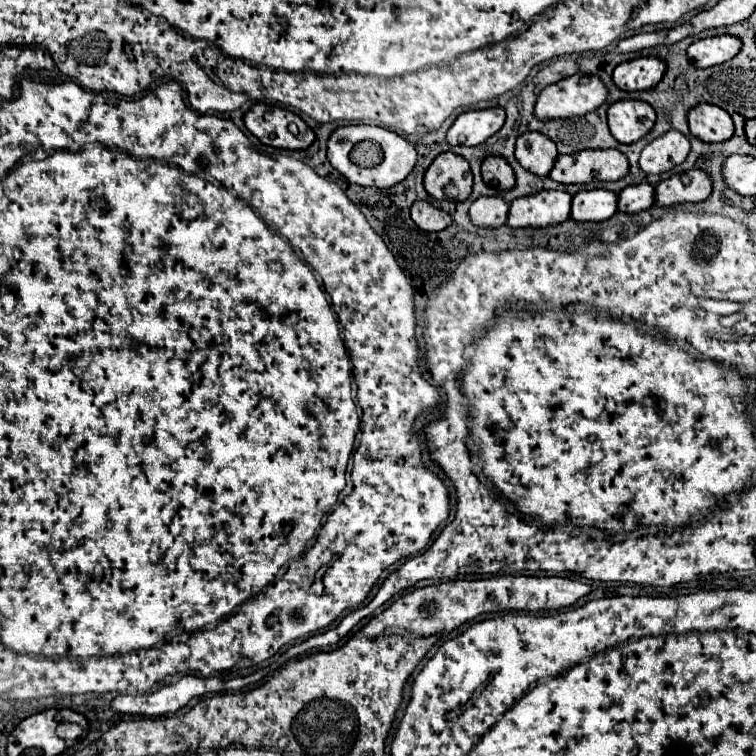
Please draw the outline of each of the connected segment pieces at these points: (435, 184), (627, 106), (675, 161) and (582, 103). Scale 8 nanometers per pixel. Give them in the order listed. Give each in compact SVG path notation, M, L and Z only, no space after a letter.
M441 153L429 165L429 169L425 171L423 185L425 185L425 191L433 199L441 201L441 199L445 199L443 187L449 185L449 183L457 185L457 189L459 189L459 201L465 201L471 195L471 189L473 189L473 175L471 175L469 163L461 155Z
M617 101L607 111L611 135L619 143L633 143L645 137L655 125L655 111L643 101Z
M671 129L659 139L651 141L643 151L639 165L649 175L661 175L665 171L671 171L673 167L681 165L687 159L689 153L689 141L679 131Z
M573 75L553 83L541 91L535 103L535 117L539 121L567 119L595 111L607 97L607 89L597 75Z

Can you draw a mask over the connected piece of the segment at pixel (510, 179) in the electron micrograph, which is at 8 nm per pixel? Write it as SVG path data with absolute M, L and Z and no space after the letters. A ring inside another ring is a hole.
M487 157L483 161L483 179L491 179L491 187L499 191L513 189L515 175L503 157Z

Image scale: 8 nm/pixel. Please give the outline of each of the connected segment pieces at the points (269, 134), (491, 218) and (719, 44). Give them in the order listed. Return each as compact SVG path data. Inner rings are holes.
M255 103L247 113L245 113L245 127L265 145L279 147L279 149L307 149L315 133L305 125L305 121L297 115L293 115L287 109L281 109L277 105L267 105L267 103ZM295 121L299 127L299 135L291 135L287 125Z
M479 197L469 209L471 223L475 227L489 227L489 229L505 225L507 213L509 205L501 197Z
M719 35L713 39L699 39L689 45L687 55L697 69L707 69L733 59L741 49L741 41L731 35Z

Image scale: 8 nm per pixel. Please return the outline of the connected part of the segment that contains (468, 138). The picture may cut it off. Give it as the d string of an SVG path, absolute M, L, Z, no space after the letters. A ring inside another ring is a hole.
M481 109L481 111L467 111L461 113L451 129L447 131L449 145L479 145L495 135L505 121L505 111L497 109Z

